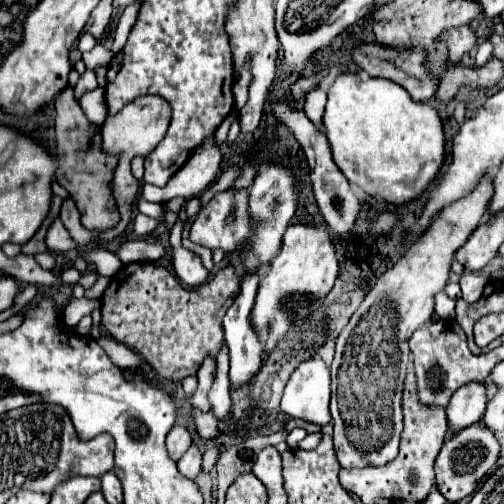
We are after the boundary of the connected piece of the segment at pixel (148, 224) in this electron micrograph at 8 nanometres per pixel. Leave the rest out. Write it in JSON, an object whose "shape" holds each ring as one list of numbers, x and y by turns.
{"shape":[[138,213,136,217,134,217,134,225,132,225,132,231,138,235,138,237,144,237,144,235,148,235,150,231,154,231,156,229,156,219,152,219,152,217,146,217,146,215,142,215,142,213]]}

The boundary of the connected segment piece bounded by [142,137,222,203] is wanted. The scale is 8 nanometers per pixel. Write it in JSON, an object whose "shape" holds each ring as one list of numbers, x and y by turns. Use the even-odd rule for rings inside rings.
{"shape":[[212,137,204,139,204,143,194,151,188,163,168,181,164,189,156,185,144,185,142,197,154,203,162,203,174,197,192,199,194,195,204,193,218,179,220,163,222,163,222,155,214,145,214,139]]}

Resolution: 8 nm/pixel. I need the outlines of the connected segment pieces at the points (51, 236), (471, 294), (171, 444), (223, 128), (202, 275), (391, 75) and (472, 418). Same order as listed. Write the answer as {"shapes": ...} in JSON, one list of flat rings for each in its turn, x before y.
{"shapes":[[[56,217,52,221,52,225,48,227,46,231,46,245,50,251,60,251,60,253,66,253,71,249,75,249,76,241,68,235,66,227,60,223,60,217]],[[464,273,460,279,460,287,462,287,462,299,466,303,476,303,484,291,486,285,486,277,480,273]],[[174,425,166,437,166,447,168,447,168,455,172,461,178,461,188,447,192,445,192,437,188,433,188,429,184,425]],[[234,111,234,113,231,114,232,117,226,117,224,121,221,123,220,127,216,130,216,133,214,134,214,138,216,141,216,145,218,147,221,146,221,144,226,140,229,129,231,124,234,122,235,116,239,114,239,111]],[[178,219,170,231,170,247,172,247,172,263,178,279,188,287,198,287,208,279,208,271,204,269,200,257,182,247,182,221]],[[362,43,358,47,354,47,352,51,352,57,354,61,370,73,370,77,384,77,384,79,390,79,398,85,402,85,410,97,414,101,428,101,436,87,438,87,438,79,432,77,426,69,424,69,424,53,408,53,408,51,398,51,398,49,392,49,392,47,384,47,380,43]],[[470,383,460,387,448,407,446,407,446,419,448,419,448,431,450,435,456,435,456,431,462,431,464,427,470,427,472,423,478,423,486,411,486,389,480,383]]]}

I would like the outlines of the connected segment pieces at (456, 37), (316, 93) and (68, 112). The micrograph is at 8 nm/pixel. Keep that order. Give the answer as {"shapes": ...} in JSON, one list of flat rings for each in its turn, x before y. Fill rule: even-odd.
{"shapes":[[[468,25,452,29,444,35,444,41,448,43,448,51,450,51,450,61,458,63,474,45,476,45,476,35,470,31]],[[314,89,306,95,306,103,304,103,304,113,308,115,308,119,316,125,322,123,322,115,324,115,324,105,326,105,326,91,324,89]],[[66,87,56,99,56,179,72,193,80,213,82,225,94,231,102,231,118,223,120,215,110,193,110,179,116,167,116,159,102,151,100,129,88,121,80,105,74,101,72,87]]]}

